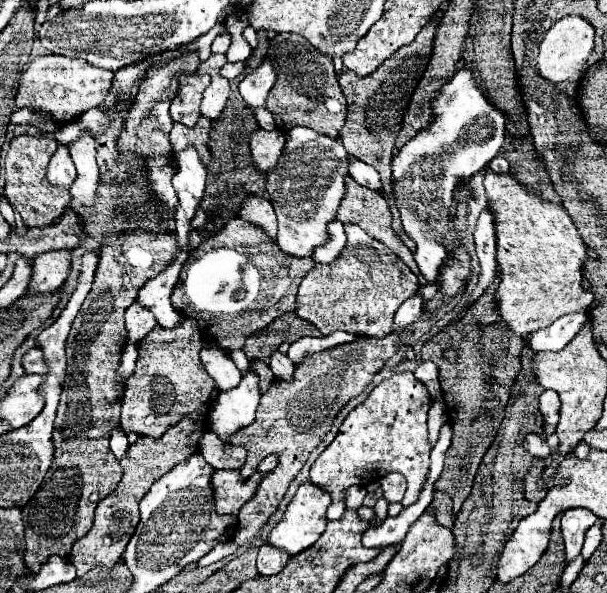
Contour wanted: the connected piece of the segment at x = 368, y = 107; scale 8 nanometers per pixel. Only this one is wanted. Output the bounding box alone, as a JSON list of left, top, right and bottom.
[338,19,438,251]

